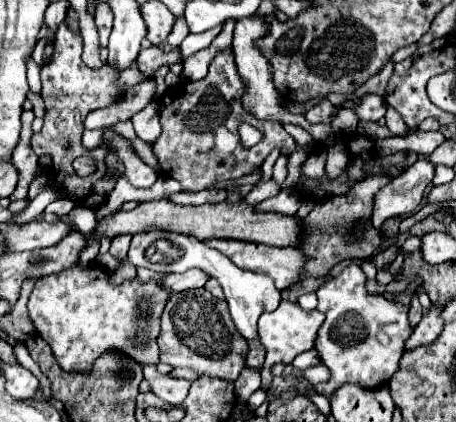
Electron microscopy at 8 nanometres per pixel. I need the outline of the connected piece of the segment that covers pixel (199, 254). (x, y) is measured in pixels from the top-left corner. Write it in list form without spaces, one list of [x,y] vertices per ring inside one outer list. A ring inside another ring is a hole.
[[[149,230],[149,232],[139,232],[133,236],[131,240],[131,248],[129,248],[129,260],[131,264],[135,266],[143,266],[143,268],[149,268],[153,272],[185,272],[189,268],[201,268],[205,272],[209,272],[209,276],[217,278],[219,284],[223,286],[223,292],[225,292],[225,298],[227,298],[227,304],[229,304],[229,310],[231,310],[231,318],[237,326],[237,332],[247,340],[249,344],[249,350],[247,350],[247,356],[245,356],[245,368],[249,370],[255,370],[255,372],[261,372],[263,370],[263,360],[265,360],[265,348],[259,340],[259,334],[257,334],[257,320],[263,312],[273,312],[279,302],[281,302],[281,292],[275,288],[273,280],[265,274],[257,274],[257,272],[249,272],[249,270],[241,270],[239,266],[235,266],[233,262],[229,262],[229,258],[225,258],[221,252],[209,248],[205,242],[193,238],[193,236],[185,236],[185,234],[179,234],[179,232],[167,232],[167,230]],[[157,240],[167,240],[173,244],[173,250],[177,252],[177,258],[169,258],[165,262],[153,262],[149,256],[147,256],[147,250],[151,244],[155,244]]]

